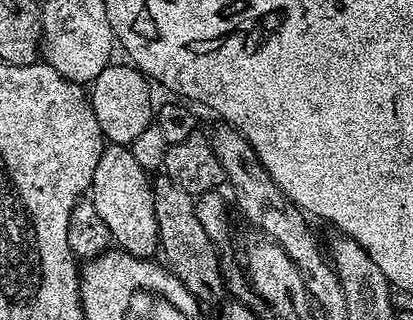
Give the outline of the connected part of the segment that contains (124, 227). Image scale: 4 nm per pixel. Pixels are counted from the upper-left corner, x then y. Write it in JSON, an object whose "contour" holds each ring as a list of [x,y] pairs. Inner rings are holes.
{"contour":[[[108,143],[102,157],[98,157],[98,169],[94,169],[90,188],[94,209],[98,209],[98,217],[106,221],[106,229],[112,234],[115,246],[140,259],[155,256],[160,246],[158,221],[154,217],[152,184],[149,172],[144,171],[138,161],[134,161],[131,146]]]}

